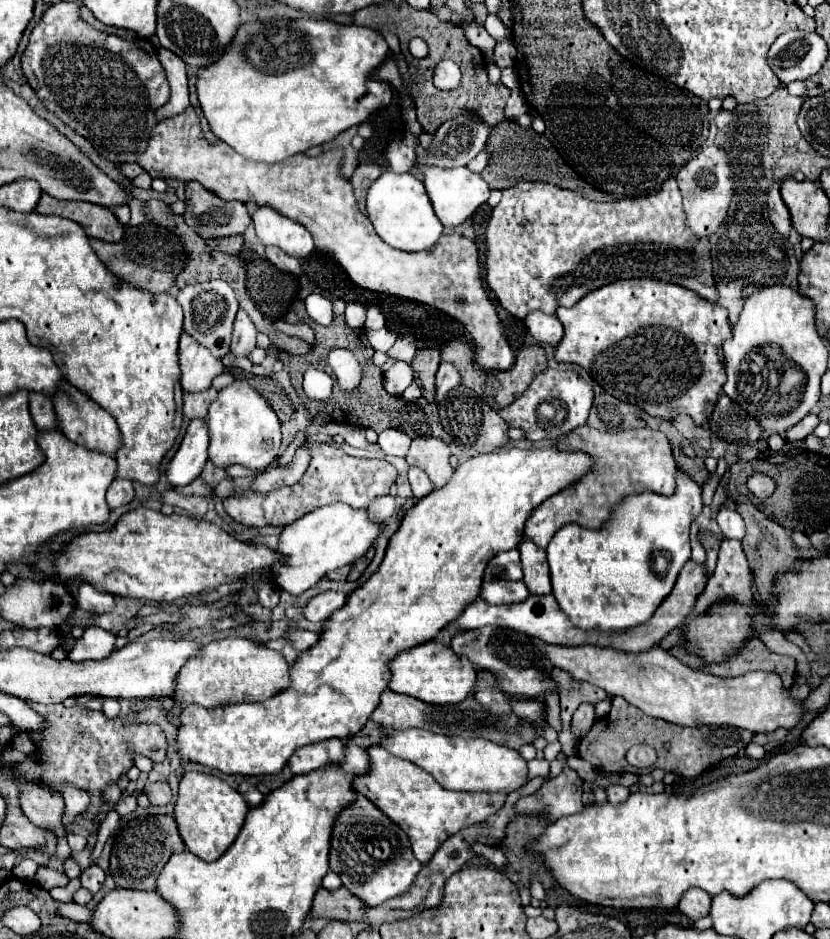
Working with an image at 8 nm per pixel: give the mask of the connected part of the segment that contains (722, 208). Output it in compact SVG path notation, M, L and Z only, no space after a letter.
M718 145L704 147L694 159L690 159L678 171L676 181L678 181L678 187L684 197L684 211L686 211L688 227L692 227L696 237L712 235L718 229L718 225L724 221L730 199L734 195L734 173L732 173L726 151Z

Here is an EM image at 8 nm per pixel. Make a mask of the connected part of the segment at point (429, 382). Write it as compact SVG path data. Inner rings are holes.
M418 349L412 359L412 371L414 381L424 389L422 395L426 401L434 401L434 375L440 365L440 353L438 349Z

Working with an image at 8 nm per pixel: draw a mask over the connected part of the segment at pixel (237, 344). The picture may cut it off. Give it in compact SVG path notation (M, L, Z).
M238 309L236 321L234 321L234 337L232 337L232 347L230 353L246 357L254 347L256 347L256 327L250 321L248 313L244 309Z

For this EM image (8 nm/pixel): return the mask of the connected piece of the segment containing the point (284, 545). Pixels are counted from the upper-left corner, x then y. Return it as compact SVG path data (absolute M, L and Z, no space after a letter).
M344 503L320 507L304 515L300 521L294 521L284 527L276 547L276 551L284 555L284 559L272 565L270 575L282 591L290 595L300 595L306 589L314 587L328 571L334 571L360 559L376 541L382 527L384 525L372 523L366 511L356 511Z

